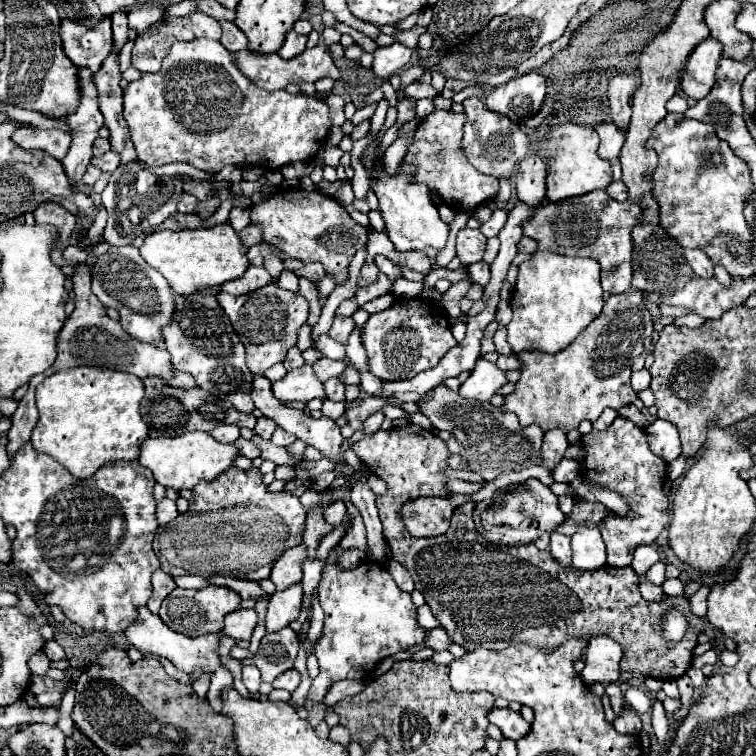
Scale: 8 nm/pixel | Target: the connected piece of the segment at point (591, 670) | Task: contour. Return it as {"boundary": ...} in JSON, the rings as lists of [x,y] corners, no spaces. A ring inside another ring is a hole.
{"boundary":[[[597,636],[585,650],[585,668],[581,672],[585,684],[613,684],[619,680],[621,648],[609,636]]]}

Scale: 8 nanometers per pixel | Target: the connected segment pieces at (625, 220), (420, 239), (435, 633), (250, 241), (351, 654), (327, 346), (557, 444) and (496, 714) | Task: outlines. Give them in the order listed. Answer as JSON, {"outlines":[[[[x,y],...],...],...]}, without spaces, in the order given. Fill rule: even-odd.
{"outlines":[[[[605,190],[567,198],[561,202],[547,202],[523,220],[523,236],[537,240],[537,250],[551,250],[563,256],[585,256],[601,264],[601,286],[609,294],[621,294],[631,288],[631,230],[641,220],[641,208],[631,202],[609,200]]],[[[375,138],[363,150],[361,162],[371,172],[371,178],[373,178],[371,190],[379,198],[379,210],[381,210],[383,220],[385,220],[387,236],[395,244],[395,248],[401,250],[401,252],[407,252],[407,250],[427,252],[433,260],[433,266],[435,266],[435,254],[445,246],[449,226],[441,220],[441,216],[437,212],[437,206],[431,202],[427,184],[413,184],[411,176],[405,174],[399,168],[397,168],[395,174],[387,174],[383,170],[383,154],[385,154],[385,150],[381,148],[381,140]],[[375,168],[379,168],[379,170],[375,170]]],[[[435,628],[435,630],[429,630],[429,636],[427,636],[427,648],[433,648],[433,650],[449,650],[449,646],[453,644],[453,640],[447,636],[447,632],[443,628]]],[[[251,222],[245,230],[241,230],[241,232],[239,232],[239,236],[241,236],[243,244],[247,244],[249,248],[251,248],[251,246],[255,246],[255,244],[259,244],[259,242],[263,240],[261,226],[259,226],[259,224],[253,224],[253,222]]],[[[363,562],[353,570],[341,570],[335,564],[325,566],[319,582],[319,600],[325,612],[325,626],[315,646],[321,672],[313,680],[307,696],[313,704],[323,702],[335,682],[345,678],[363,680],[383,658],[421,644],[425,638],[425,630],[417,622],[417,606],[407,592],[397,588],[381,564]]],[[[327,334],[317,340],[317,350],[321,350],[321,352],[323,352],[327,358],[331,358],[331,360],[343,360],[347,366],[353,366],[353,364],[349,362],[347,354],[345,354],[345,346],[343,346],[343,344],[335,344],[335,340],[331,340]]],[[[551,430],[543,436],[543,446],[541,446],[541,466],[547,468],[549,472],[553,472],[553,468],[561,462],[565,450],[567,450],[569,442],[565,438],[563,430]]],[[[493,708],[487,718],[491,724],[499,726],[503,736],[509,740],[519,740],[521,736],[525,736],[529,732],[529,724],[523,720],[523,716],[509,708],[503,708],[503,710]]]]}

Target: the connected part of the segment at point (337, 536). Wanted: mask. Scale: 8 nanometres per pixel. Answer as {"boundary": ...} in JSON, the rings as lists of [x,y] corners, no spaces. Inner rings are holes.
{"boundary":[[[345,514],[343,522],[341,522],[337,528],[333,528],[333,530],[321,540],[319,550],[317,550],[317,558],[319,558],[319,560],[325,560],[325,558],[329,556],[329,550],[339,544],[339,540],[345,536],[345,532],[349,530],[349,526],[351,526],[351,514]]]}

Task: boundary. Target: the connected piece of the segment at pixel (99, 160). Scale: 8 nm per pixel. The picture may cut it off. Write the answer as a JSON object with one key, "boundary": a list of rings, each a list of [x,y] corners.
{"boundary":[[[109,150],[109,152],[101,154],[101,156],[93,156],[91,158],[91,164],[97,166],[97,168],[101,168],[103,172],[113,172],[119,166],[119,158],[115,156],[115,152]]]}

